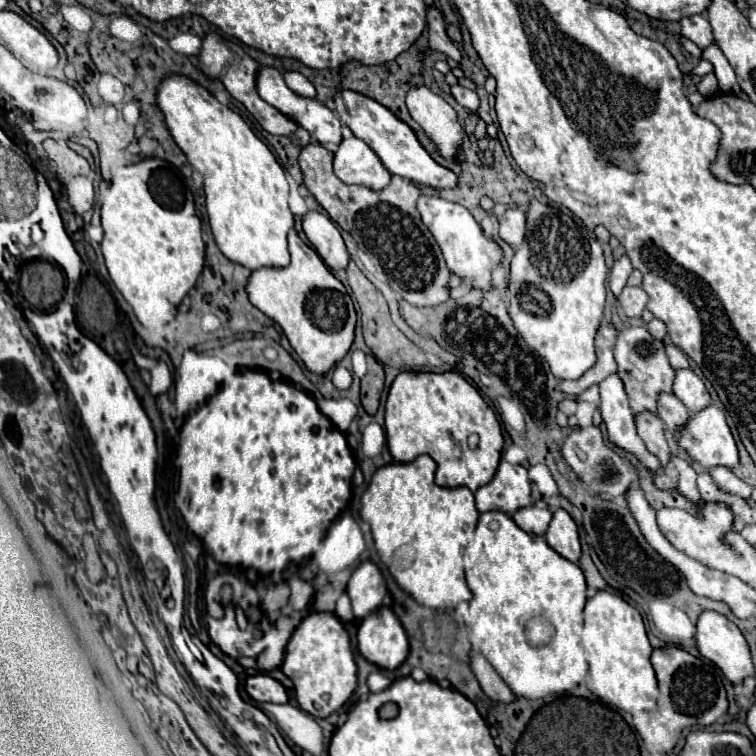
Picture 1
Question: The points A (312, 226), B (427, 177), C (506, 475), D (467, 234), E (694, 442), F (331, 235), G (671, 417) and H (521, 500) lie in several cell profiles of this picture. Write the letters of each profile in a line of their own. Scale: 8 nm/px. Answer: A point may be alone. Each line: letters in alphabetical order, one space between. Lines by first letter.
A F
B
C H
D
E
G

